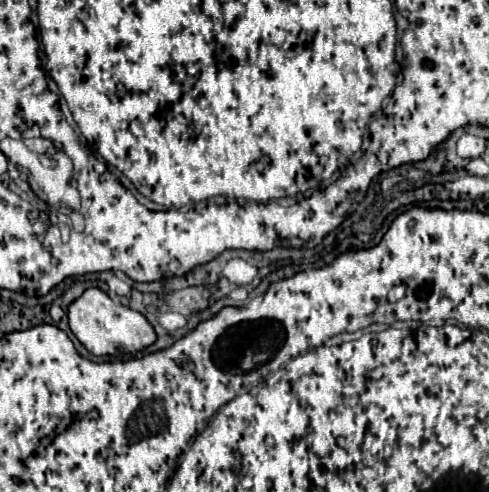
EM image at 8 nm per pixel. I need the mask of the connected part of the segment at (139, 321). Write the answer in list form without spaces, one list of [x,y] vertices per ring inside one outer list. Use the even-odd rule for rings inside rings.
[[[86,288],[70,306],[68,306],[68,324],[72,334],[86,346],[94,356],[108,356],[118,352],[138,352],[154,344],[156,334],[150,322],[136,310],[114,302],[100,288]]]

